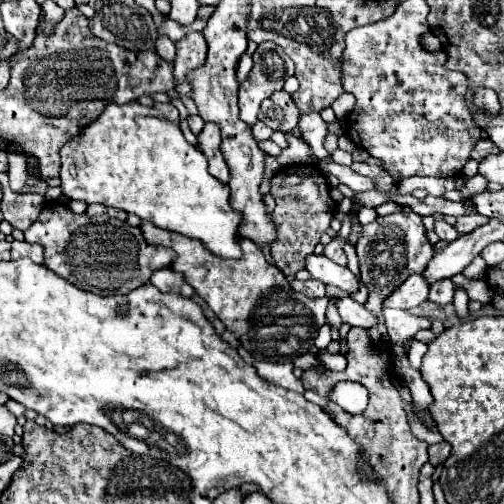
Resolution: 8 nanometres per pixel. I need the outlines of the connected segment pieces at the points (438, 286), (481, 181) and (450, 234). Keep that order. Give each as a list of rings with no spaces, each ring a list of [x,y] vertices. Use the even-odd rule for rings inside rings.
[[[440,280],[440,282],[434,282],[430,286],[430,300],[444,306],[444,304],[450,304],[454,298],[454,284],[452,280]]]
[[[477,174],[467,180],[460,193],[463,198],[470,198],[476,193],[480,193],[486,189],[488,181],[482,175]]]
[[[436,220],[436,228],[434,228],[434,232],[438,234],[440,240],[448,240],[448,242],[452,242],[452,240],[458,238],[458,232],[454,230],[454,226],[450,226],[450,224],[444,222],[444,220]]]

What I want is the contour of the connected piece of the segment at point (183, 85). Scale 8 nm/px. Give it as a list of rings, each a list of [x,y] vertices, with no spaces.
[[[190,32],[182,40],[176,42],[176,58],[174,58],[174,76],[178,80],[176,92],[180,96],[190,96],[190,84],[184,74],[196,70],[206,60],[206,40],[202,32]]]

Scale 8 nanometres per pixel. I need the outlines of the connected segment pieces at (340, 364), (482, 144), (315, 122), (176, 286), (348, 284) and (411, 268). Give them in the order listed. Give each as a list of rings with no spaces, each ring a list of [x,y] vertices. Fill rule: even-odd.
[[[320,350],[318,356],[325,367],[331,371],[342,371],[347,366],[346,357],[341,354],[332,355],[326,350]]]
[[[490,138],[478,140],[476,146],[474,146],[474,150],[472,150],[472,158],[474,158],[474,160],[480,160],[480,158],[484,158],[484,156],[488,156],[488,154],[496,154],[494,142],[492,142]]]
[[[310,112],[306,116],[302,114],[298,120],[298,128],[302,132],[302,138],[308,142],[308,146],[312,148],[312,152],[318,160],[324,160],[330,156],[322,146],[328,130],[326,130],[326,122],[320,118],[318,112]]]
[[[170,268],[156,270],[150,278],[150,283],[162,292],[174,290],[174,292],[178,292],[182,296],[188,296],[188,298],[194,294],[194,288],[184,280],[184,276],[174,272],[174,270],[170,270]]]
[[[310,254],[306,258],[306,270],[312,274],[312,278],[324,282],[326,286],[336,286],[348,294],[354,294],[360,288],[360,280],[348,268],[334,264],[326,256]]]
[[[408,206],[394,214],[378,216],[372,224],[362,226],[356,250],[360,260],[360,280],[370,294],[366,308],[374,314],[382,310],[382,302],[396,290],[396,286],[412,274],[422,274],[434,256],[434,248],[426,238],[422,218]]]

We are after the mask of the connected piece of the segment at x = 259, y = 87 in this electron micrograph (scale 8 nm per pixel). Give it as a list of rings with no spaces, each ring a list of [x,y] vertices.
[[[274,42],[260,44],[252,60],[254,66],[238,90],[240,120],[250,126],[254,126],[258,120],[256,116],[262,100],[272,96],[276,90],[282,90],[286,76],[294,74],[294,62]]]

